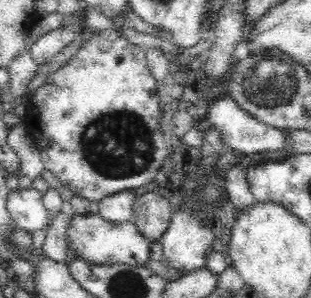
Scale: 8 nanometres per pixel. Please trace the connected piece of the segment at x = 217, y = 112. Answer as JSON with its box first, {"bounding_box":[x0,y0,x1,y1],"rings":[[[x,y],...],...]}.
{"bounding_box":[207,97,293,157],"rings":[[[220,97],[218,101],[210,103],[207,109],[208,127],[217,127],[222,133],[223,140],[225,141],[225,148],[229,148],[247,157],[252,153],[262,153],[262,151],[284,151],[287,150],[292,153],[293,141],[287,135],[286,130],[279,130],[264,123],[260,123],[254,117],[246,114],[240,110],[238,104],[233,99],[228,97]]]}

